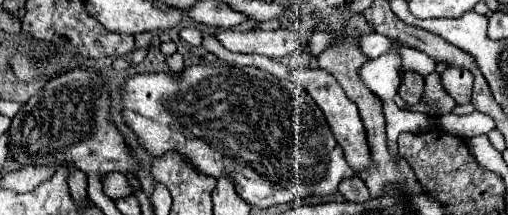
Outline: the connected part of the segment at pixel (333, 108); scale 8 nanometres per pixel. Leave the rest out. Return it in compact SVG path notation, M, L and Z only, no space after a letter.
M203 33L203 47L206 51L215 53L217 59L221 61L227 61L229 65L235 65L235 67L243 67L243 65L253 65L257 69L263 69L265 73L271 73L275 75L277 79L289 79L297 85L301 85L303 89L307 89L307 93L315 99L315 103L319 105L319 109L323 111L337 143L343 147L345 151L345 159L347 163L359 173L361 169L367 169L367 165L371 163L371 157L369 157L369 145L365 141L365 127L359 117L359 109L357 105L353 105L353 101L349 101L349 97L345 97L345 91L341 89L341 85L337 85L337 79L329 73L325 73L323 69L309 69L309 67L299 67L299 69L293 69L293 67L287 67L279 61L273 61L269 57L261 57L261 55L235 55L231 51L225 51L215 39L212 34Z

